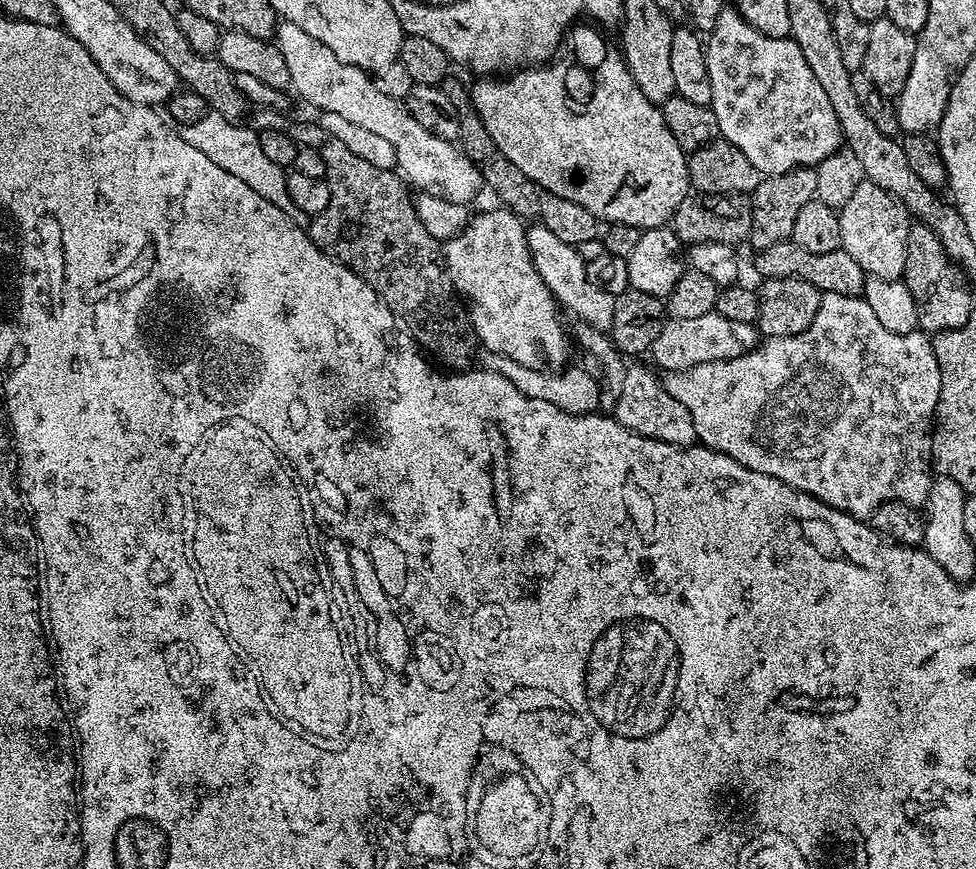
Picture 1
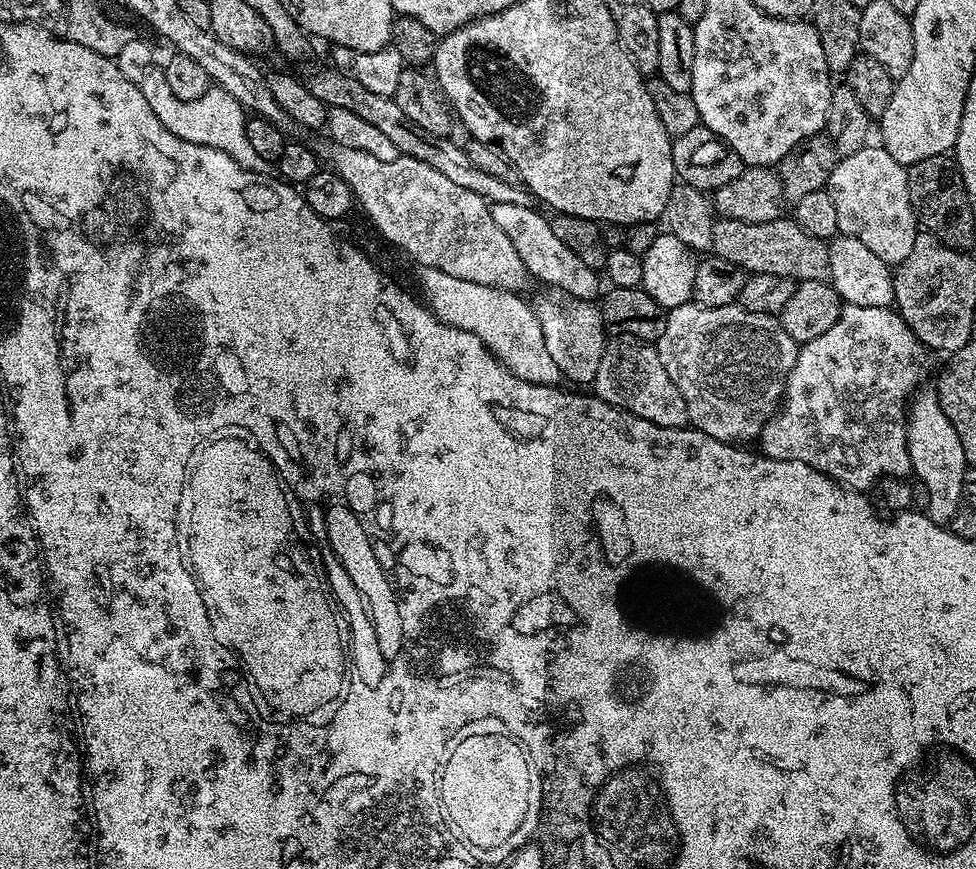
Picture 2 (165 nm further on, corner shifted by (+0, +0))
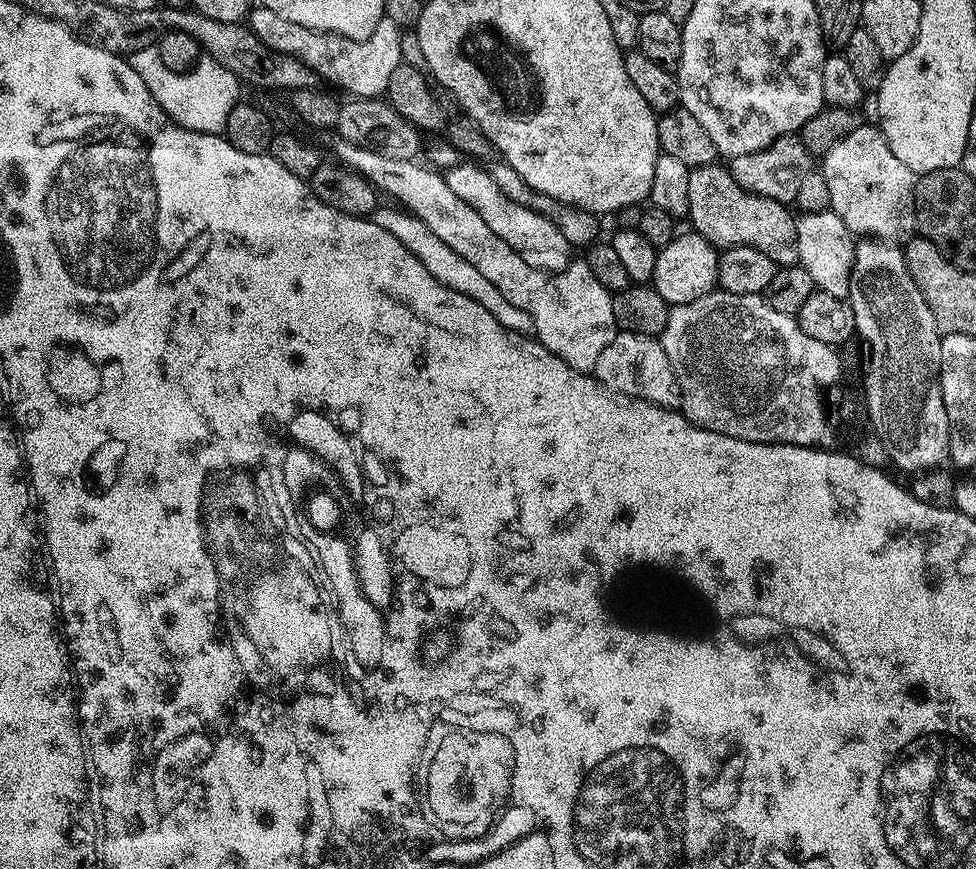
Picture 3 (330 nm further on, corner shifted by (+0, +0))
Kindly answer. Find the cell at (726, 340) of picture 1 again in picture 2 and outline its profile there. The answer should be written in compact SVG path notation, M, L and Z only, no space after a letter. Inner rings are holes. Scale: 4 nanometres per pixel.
M689 302L673 308L666 318L666 330L654 343L666 374L678 386L678 394L686 398L689 425L710 438L729 442L755 441L759 437L784 399L784 387L798 351L796 340L786 334L776 316L754 314L739 303L702 306Z

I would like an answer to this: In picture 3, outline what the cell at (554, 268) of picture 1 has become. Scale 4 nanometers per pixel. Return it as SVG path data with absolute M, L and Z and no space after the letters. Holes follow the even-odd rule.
M462 162L449 169L446 179L450 190L454 190L454 194L458 194L462 202L466 202L466 206L471 206L482 217L482 222L486 222L486 226L490 226L490 230L494 230L494 234L498 234L498 238L502 238L502 242L510 246L510 250L520 255L522 262L540 268L543 272L566 270L574 259L574 249L566 242L566 238L562 238L558 226L542 218L542 214L534 214L534 210L526 210L526 206L510 202L510 198L506 198L502 190L498 190L498 182L494 182L491 173L482 168L485 167L472 162Z

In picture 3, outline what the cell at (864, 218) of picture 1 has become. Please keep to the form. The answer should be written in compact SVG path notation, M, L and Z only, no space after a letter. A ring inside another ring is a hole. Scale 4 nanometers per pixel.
M861 123L842 142L834 146L822 157L822 171L826 178L826 187L830 190L831 211L846 222L853 234L860 238L871 238L885 242L904 242L916 232L915 222L915 184L917 173L911 172L906 162L894 158L894 150L886 142L884 133L879 127Z

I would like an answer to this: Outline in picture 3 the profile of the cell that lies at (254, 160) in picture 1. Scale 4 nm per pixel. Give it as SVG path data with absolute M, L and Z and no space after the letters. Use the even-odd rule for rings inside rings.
M153 46L132 53L127 62L140 75L142 82L146 82L146 90L150 90L165 117L186 130L205 132L211 136L223 133L230 110L234 110L241 99L242 82L233 72L226 70L226 66L211 58L202 58L188 72L175 72L166 70L158 50Z

